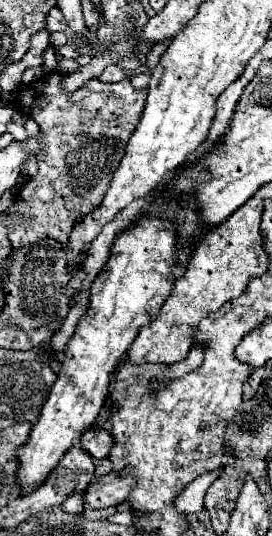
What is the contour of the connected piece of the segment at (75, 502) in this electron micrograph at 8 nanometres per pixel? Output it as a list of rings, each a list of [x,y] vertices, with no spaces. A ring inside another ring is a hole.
[[[83,490],[83,492],[79,492],[79,494],[73,494],[73,496],[69,496],[69,498],[65,500],[63,508],[65,508],[67,512],[83,512],[83,510],[85,510],[85,504],[83,504],[85,492],[87,492],[87,490]]]

